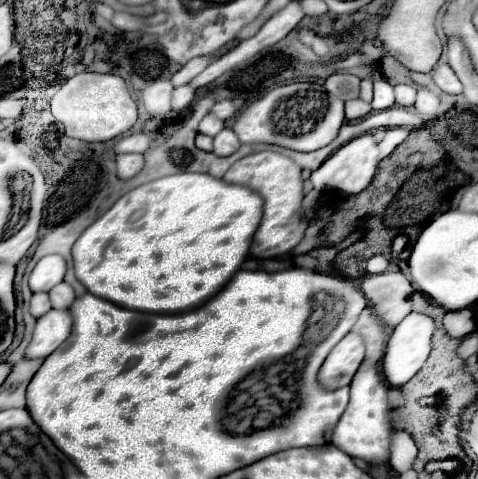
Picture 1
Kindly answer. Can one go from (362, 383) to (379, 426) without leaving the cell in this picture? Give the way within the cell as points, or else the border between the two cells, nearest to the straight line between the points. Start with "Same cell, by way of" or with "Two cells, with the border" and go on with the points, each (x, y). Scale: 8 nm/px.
Same cell, by way of (365, 421)

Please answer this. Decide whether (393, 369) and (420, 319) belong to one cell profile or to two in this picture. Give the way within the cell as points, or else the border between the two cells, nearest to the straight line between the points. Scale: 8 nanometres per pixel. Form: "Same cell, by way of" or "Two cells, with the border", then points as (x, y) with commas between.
Same cell, by way of (412, 344)

